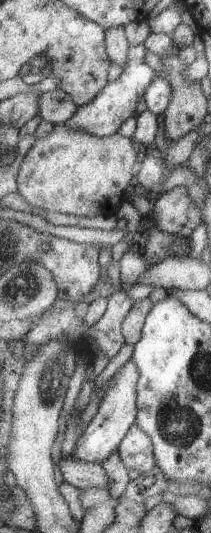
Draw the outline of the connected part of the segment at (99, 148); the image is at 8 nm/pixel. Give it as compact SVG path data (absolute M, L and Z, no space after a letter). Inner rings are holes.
M63 124L54 125L50 133L36 141L36 143L29 149L28 153L26 153L22 163L20 163L20 170L17 174L17 193L29 205L47 211L54 211L55 213L83 217L96 217L96 215L116 215L117 210L126 200L126 188L135 183L134 178L136 177L137 168L139 166L137 161L137 151L138 145L136 145L131 138L128 139L118 133L114 133L113 135L108 135L105 137L97 137L96 135L91 135L90 133L84 133L84 131L80 131L80 129L68 129L68 127Z

